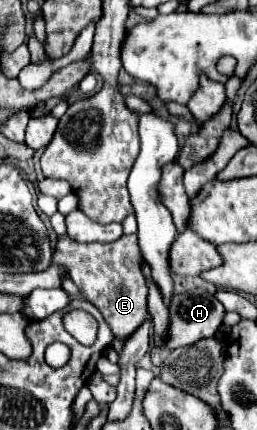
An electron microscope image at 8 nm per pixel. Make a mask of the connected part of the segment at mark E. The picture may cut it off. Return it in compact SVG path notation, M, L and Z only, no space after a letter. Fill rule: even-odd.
M62 235L54 251L54 263L68 269L70 279L80 287L82 295L100 309L118 339L128 339L148 317L148 283L142 273L142 255L136 235L122 235L114 243L78 243Z

